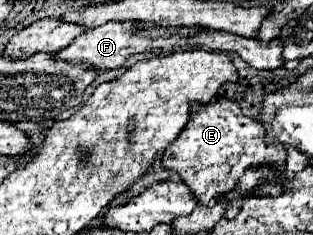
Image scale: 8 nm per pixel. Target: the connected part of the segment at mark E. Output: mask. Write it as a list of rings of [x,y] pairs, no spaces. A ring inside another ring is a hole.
[[[215,99],[209,105],[193,105],[191,117],[179,137],[163,151],[163,165],[179,173],[181,181],[191,187],[195,199],[203,205],[223,201],[239,183],[239,177],[251,167],[275,167],[283,171],[285,147],[265,143],[265,127],[245,115],[239,115],[239,103]]]

